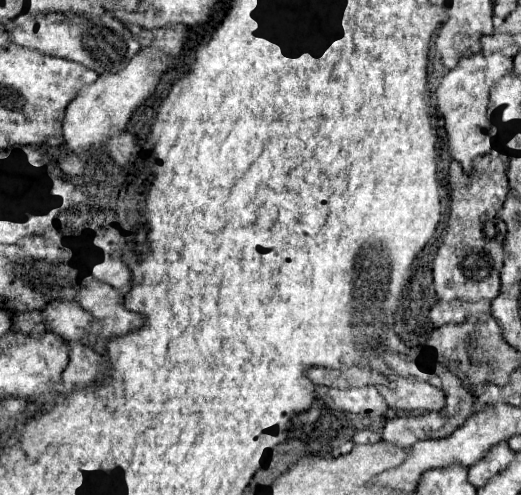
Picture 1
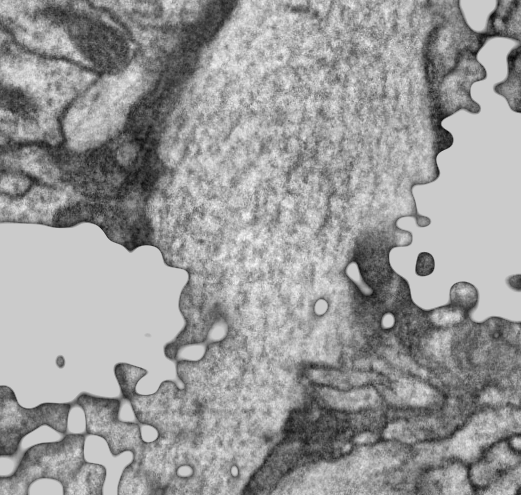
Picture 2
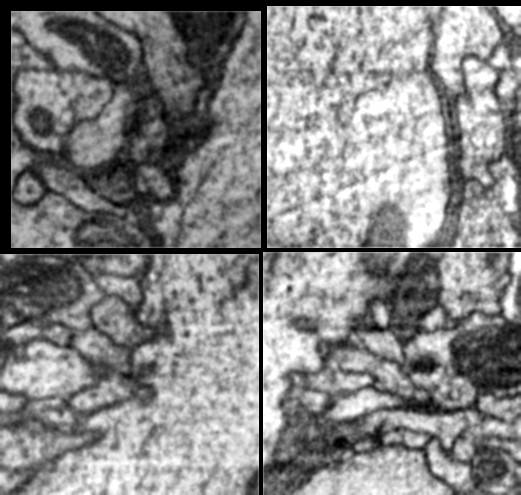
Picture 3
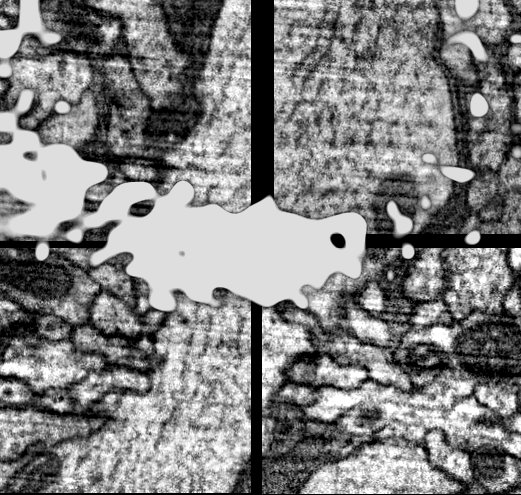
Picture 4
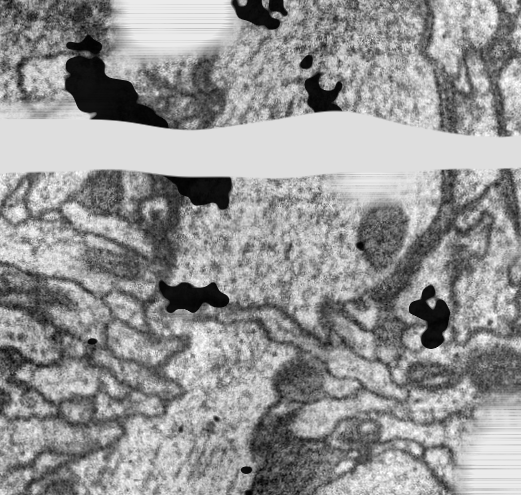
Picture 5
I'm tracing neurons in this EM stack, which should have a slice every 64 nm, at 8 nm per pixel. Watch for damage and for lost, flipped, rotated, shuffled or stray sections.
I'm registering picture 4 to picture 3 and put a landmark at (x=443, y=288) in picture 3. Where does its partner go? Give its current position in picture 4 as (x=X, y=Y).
(x=442, y=282)

